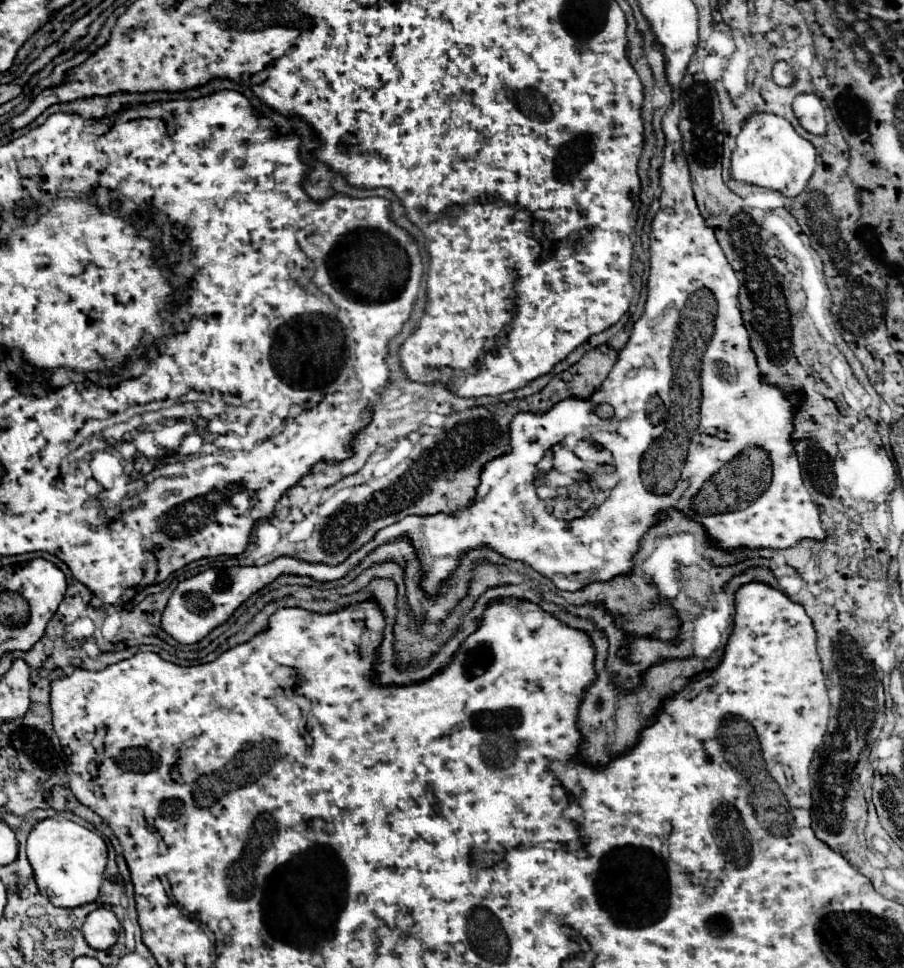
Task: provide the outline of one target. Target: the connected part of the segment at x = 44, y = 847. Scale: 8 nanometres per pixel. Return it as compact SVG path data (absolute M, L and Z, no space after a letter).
M44 819L30 831L26 853L38 889L52 905L80 907L96 901L106 867L106 843L100 835L68 819Z

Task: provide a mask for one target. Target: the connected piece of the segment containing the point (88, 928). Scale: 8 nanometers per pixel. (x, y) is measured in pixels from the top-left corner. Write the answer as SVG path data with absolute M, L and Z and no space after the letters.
M100 907L86 917L82 935L92 949L110 949L118 941L120 923L112 911Z

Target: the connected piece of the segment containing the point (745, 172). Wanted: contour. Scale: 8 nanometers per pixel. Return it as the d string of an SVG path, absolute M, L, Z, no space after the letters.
M755 113L744 121L744 127L736 137L730 177L740 183L778 191L786 197L796 197L806 189L806 183L814 173L814 157L816 151L812 143L802 139L786 119L771 113Z

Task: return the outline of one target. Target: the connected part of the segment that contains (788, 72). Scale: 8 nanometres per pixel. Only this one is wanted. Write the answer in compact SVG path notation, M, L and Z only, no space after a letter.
M778 61L772 69L772 79L776 85L782 85L782 87L788 87L788 85L794 85L796 77L794 77L794 71L792 67L786 63L786 61Z

